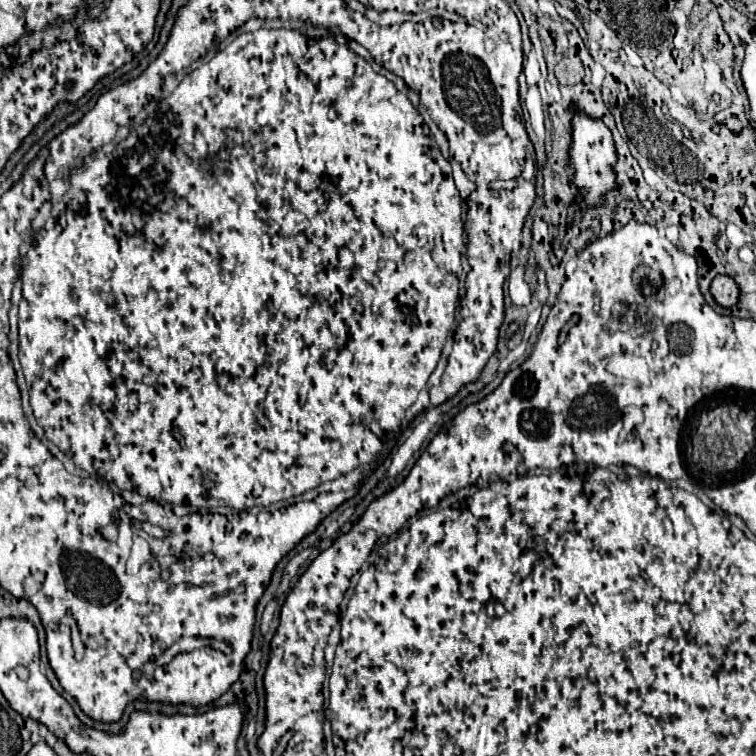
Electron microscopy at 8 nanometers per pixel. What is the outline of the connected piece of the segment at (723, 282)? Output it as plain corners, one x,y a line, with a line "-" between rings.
716,276
710,284
710,292
714,296
714,300
724,306
724,308
732,308
738,302
738,286
730,276

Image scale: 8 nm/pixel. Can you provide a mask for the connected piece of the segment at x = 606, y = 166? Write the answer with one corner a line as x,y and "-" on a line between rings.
586,114
574,116
570,160
572,160
574,170
576,170
574,184
580,188
580,198
578,198
580,208
594,206
596,202
600,202
600,196
604,192
608,192
608,190
612,190
612,186
616,186
616,178
612,172
612,166
616,162
616,148
614,148
612,132
600,120
592,120

